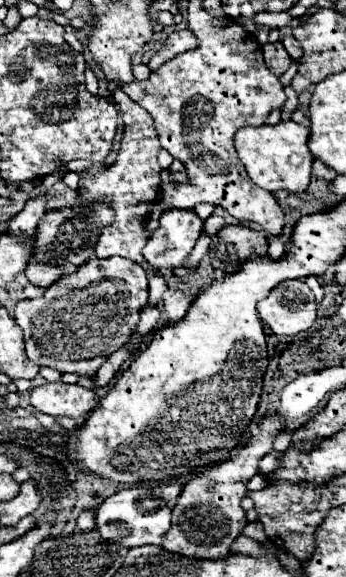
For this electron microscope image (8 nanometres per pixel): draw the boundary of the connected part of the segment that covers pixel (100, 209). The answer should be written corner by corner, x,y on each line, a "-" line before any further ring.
79,198
61,210
45,212
45,216
37,224
33,258
41,264
51,264
51,266
85,264
95,254
95,242
99,240
99,230
103,226
109,226
113,216
115,214
111,214
111,206
107,206
105,202
79,202

